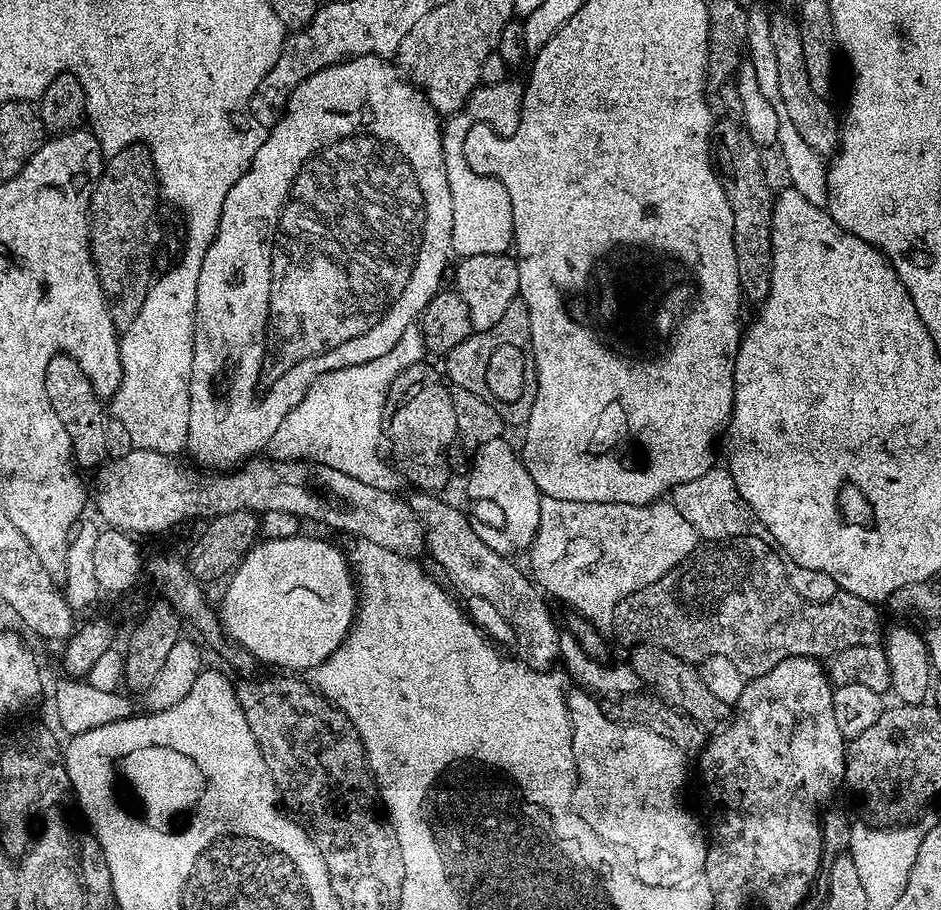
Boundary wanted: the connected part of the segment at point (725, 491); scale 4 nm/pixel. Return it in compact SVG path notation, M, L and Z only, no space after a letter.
M713 466L702 478L687 480L670 493L670 502L694 526L697 537L704 542L733 540L739 536L765 538L764 523L750 510L748 503L738 494L738 486L734 486L734 478L724 466Z

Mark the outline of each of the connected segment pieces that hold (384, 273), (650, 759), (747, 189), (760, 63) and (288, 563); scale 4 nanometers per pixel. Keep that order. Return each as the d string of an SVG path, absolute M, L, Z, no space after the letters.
M357 56L345 60L343 64L331 64L329 68L318 70L301 80L289 91L282 115L267 129L268 137L265 140L263 137L255 145L250 167L226 194L216 236L200 261L196 315L192 318L186 428L188 424L188 448L192 451L191 459L197 465L208 470L231 470L245 458L257 455L267 445L274 430L278 430L282 418L286 418L289 410L298 406L308 392L314 376L307 372L307 360L317 360L317 373L375 362L396 344L405 329L413 325L414 319L441 289L440 279L450 257L454 226L454 202L450 198L450 182L446 178L441 117L428 103L425 93L419 87L411 88L399 74L397 65L385 57Z
M569 691L566 696L576 763L576 787L572 790L574 810L605 844L632 855L636 877L646 886L681 889L695 885L695 880L705 875L708 840L702 824L684 805L684 779L688 776L686 753L678 750L674 742L654 734L654 730L614 722L591 691L577 691Z
M724 120L721 124L719 121L715 125L714 164L734 214L734 258L738 258L740 291L745 301L753 300L753 305L759 306L770 294L774 188L772 192L768 176L764 173L761 145L752 141L743 123L733 120Z
M752 8L748 14L748 43L746 45L747 59L752 61L756 82L762 94L766 96L766 102L774 108L774 114L778 116L778 138L776 144L784 155L784 168L788 171L787 183L806 202L814 202L814 206L827 209L828 206L828 168L825 161L810 146L806 146L806 138L794 130L794 122L790 122L790 114L786 114L786 106L782 106L782 94L778 94L778 61L774 55L774 42L770 40L770 16L760 8Z
M297 534L290 537L278 537L276 539L264 538L252 545L244 556L243 560L236 565L234 571L227 577L226 585L228 589L224 592L224 597L218 603L219 622L223 625L224 631L236 644L244 648L255 657L257 661L265 660L268 664L277 664L280 670L300 670L296 668L305 668L311 670L318 667L323 660L330 658L334 650L344 643L348 632L352 629L352 622L356 619L356 610L358 607L358 585L354 579L352 568L349 567L347 555L343 551L339 552L332 544L327 544L324 540L315 540L312 536L303 536Z

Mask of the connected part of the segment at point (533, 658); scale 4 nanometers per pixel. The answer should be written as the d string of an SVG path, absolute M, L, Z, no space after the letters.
M417 491L412 495L416 496L408 496L407 504L423 523L427 551L432 551L433 558L444 567L445 574L470 595L481 596L512 627L520 643L519 659L530 668L551 669L552 663L561 659L561 633L556 632L541 589L533 581L532 585L524 577L523 570L515 568L507 555L500 555L487 539L484 541L454 505L439 500L439 495L430 492Z

